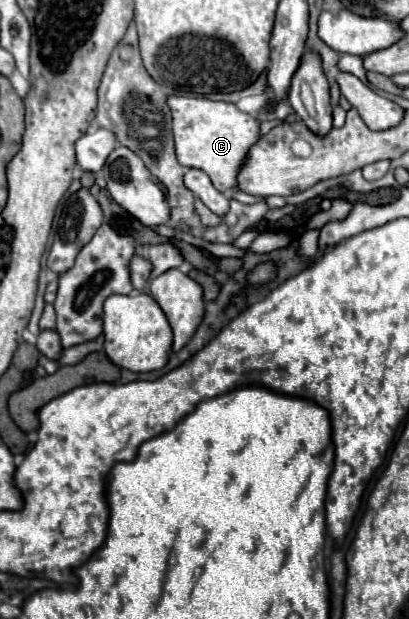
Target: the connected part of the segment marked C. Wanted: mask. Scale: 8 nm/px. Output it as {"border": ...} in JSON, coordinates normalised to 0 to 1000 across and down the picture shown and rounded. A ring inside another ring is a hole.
{"border":[[[413,155],[408,171],[423,191],[428,249],[447,268],[496,275],[535,310],[565,310],[579,300],[579,278],[609,246],[633,226],[628,197],[589,181],[575,168],[526,165],[511,158],[457,158]]]}

